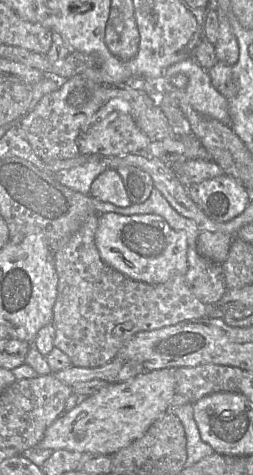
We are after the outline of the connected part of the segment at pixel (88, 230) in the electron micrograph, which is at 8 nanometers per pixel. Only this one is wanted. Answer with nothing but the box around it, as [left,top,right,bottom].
[52,213,209,367]

